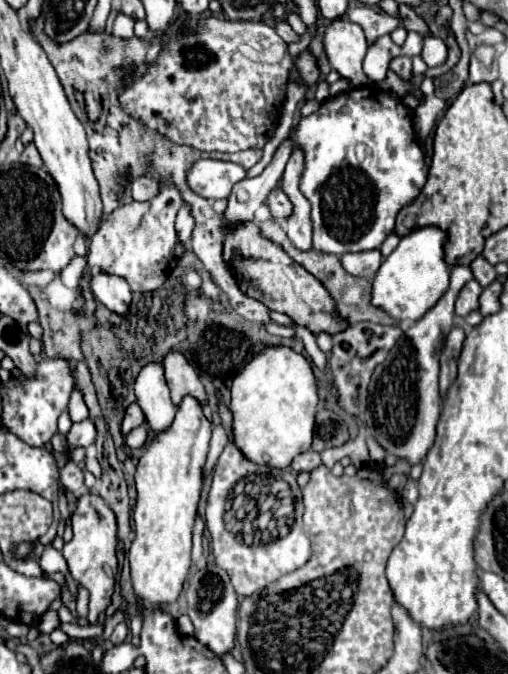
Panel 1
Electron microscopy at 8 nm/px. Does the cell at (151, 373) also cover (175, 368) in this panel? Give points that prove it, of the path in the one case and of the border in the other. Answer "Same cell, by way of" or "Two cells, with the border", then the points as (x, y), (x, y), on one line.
Two cells, with the border (163, 365), (165, 379), (168, 388), (171, 392), (171, 399), (174, 403), (175, 409), (177, 409)

